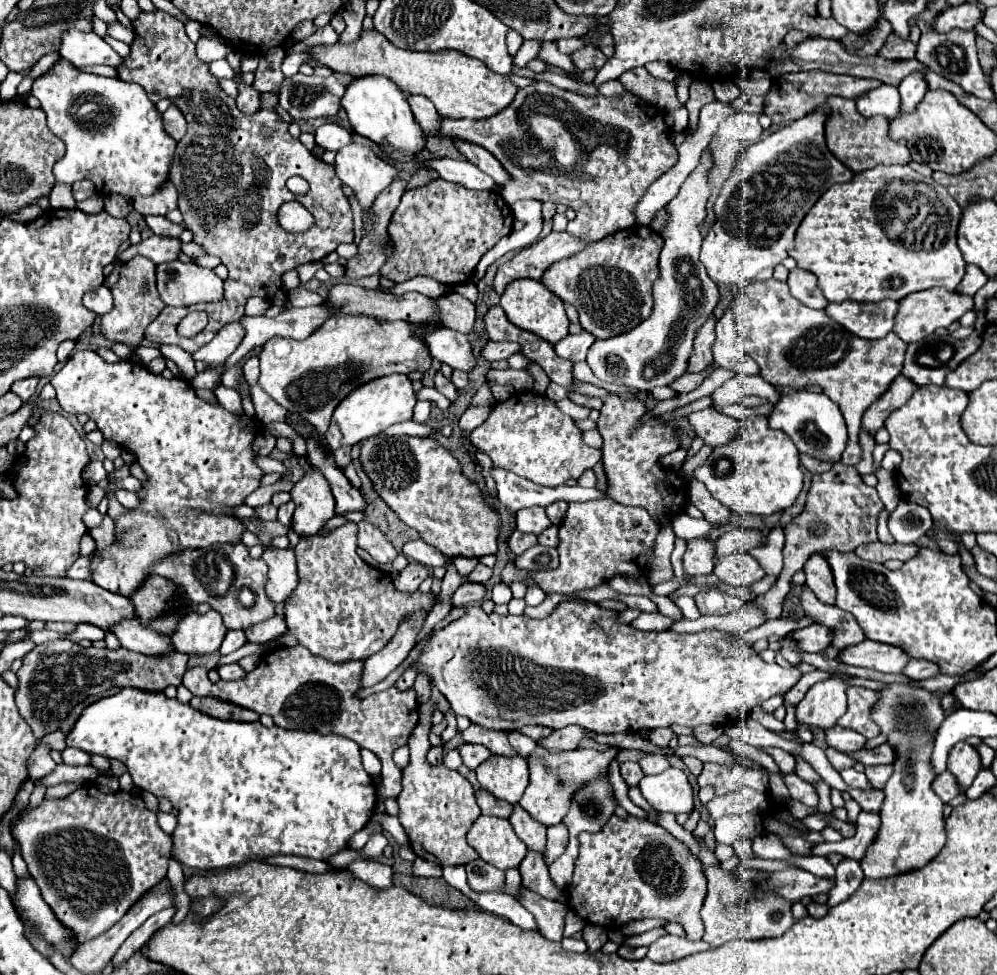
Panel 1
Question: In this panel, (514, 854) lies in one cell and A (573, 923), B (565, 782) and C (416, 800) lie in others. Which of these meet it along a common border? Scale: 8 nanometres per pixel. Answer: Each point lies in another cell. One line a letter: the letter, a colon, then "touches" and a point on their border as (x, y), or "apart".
A: apart
B: apart
C: touches (466, 837)

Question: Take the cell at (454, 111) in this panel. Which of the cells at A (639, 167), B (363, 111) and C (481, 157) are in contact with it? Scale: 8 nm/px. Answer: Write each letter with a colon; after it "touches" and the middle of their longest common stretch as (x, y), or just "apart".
A: touches (487, 117)
B: touches (386, 77)
C: apart

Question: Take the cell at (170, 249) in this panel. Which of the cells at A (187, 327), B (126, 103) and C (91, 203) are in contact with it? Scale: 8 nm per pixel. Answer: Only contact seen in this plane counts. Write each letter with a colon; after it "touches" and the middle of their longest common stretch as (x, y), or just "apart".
A: apart
B: apart
C: apart

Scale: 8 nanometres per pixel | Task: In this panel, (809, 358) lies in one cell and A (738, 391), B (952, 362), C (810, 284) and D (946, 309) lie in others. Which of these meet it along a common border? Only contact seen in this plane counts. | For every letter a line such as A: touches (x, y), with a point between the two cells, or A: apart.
A: touches (766, 380)
B: touches (904, 358)
C: touches (801, 301)
D: touches (899, 337)

